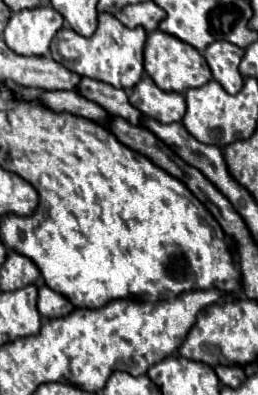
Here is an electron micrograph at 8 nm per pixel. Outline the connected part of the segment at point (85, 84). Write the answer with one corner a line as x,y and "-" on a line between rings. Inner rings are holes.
81,76
81,82
79,86
75,88
75,92
95,104
99,104
107,114
111,116
121,116
125,120
129,120
131,124
137,126
137,120
139,120
139,112
137,108
133,108
129,104
129,98
125,94
125,90
121,88
113,88
111,84
105,84
105,82
97,82
97,80
91,80
87,76

